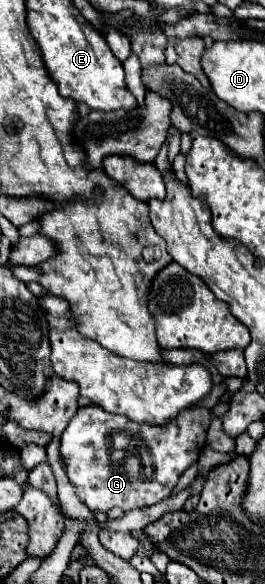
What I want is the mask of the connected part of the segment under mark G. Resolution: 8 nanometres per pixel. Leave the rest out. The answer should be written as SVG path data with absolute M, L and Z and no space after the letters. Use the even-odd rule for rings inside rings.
M88 406L88 408L80 408L76 412L76 416L72 418L62 433L60 439L63 439L63 442L60 454L66 464L68 478L72 480L72 484L76 484L76 492L78 492L80 500L84 500L84 504L88 508L92 508L92 512L108 512L110 508L116 508L116 506L122 508L124 512L136 510L136 508L146 508L146 506L158 504L160 500L170 496L170 492L174 490L174 486L176 486L178 478L184 474L184 470L192 462L198 460L198 454L204 448L206 430L208 430L210 420L212 420L212 412L208 408L192 408L190 412L184 412L184 416L180 416L180 420L172 420L172 424L168 424L168 428L152 428L150 424L136 424L136 422L128 420L126 416L110 414L100 406ZM132 444L146 446L148 454L144 454L144 450L136 450Z

